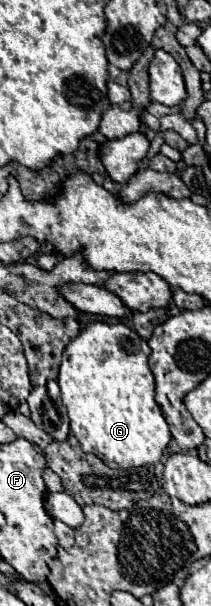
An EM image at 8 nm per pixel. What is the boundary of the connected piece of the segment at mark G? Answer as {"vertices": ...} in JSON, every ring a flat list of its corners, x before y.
{"vertices":[[100,320,84,326,80,334,66,346,66,360,62,356,58,384,62,390,62,402,68,408,70,430,82,444,84,452,92,452,100,460,116,464,120,468,150,466,160,462,172,436,162,410,154,400,154,376,148,366,150,352,152,350,148,342,142,340,126,324,106,324]]}

